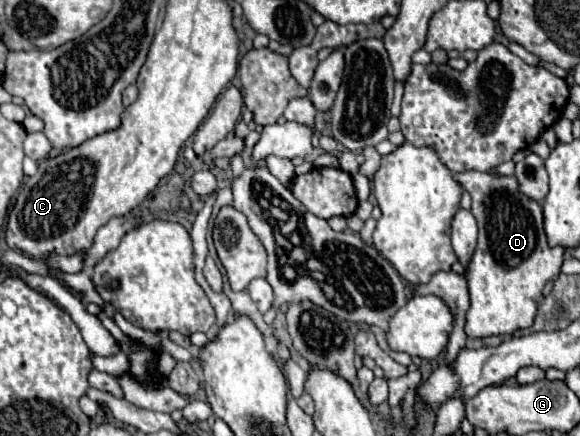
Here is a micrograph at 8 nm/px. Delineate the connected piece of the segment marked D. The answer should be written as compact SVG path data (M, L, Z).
M460 172L458 182L472 196L472 214L478 222L478 248L468 266L470 310L466 314L468 338L492 334L510 336L518 328L528 328L536 316L536 298L546 282L560 274L564 260L562 246L550 246L544 234L542 208L536 200L522 196L518 178L496 172Z

